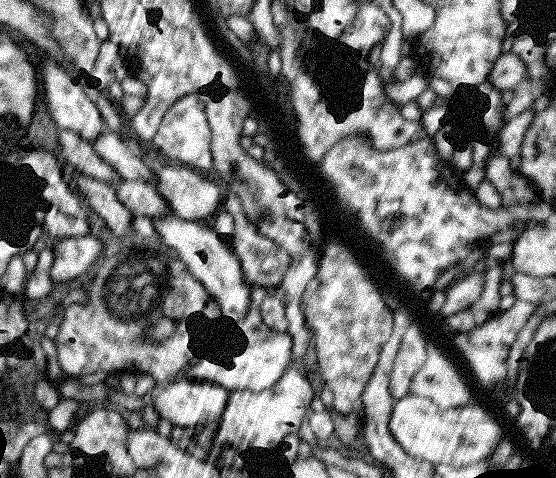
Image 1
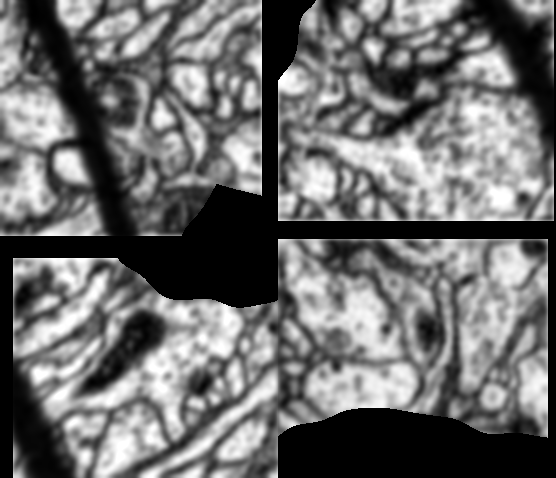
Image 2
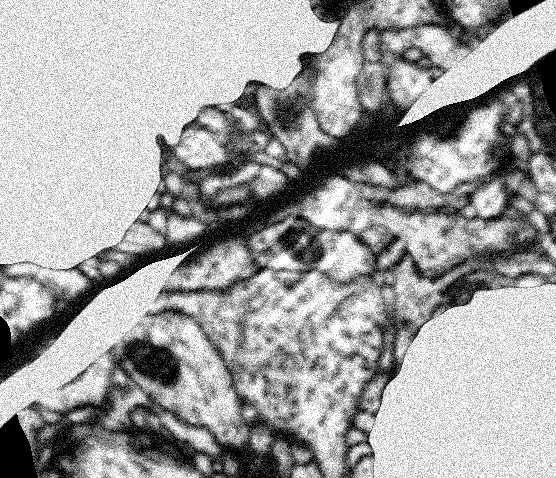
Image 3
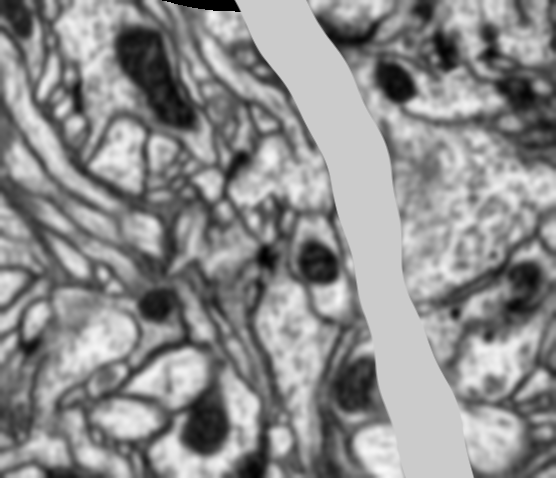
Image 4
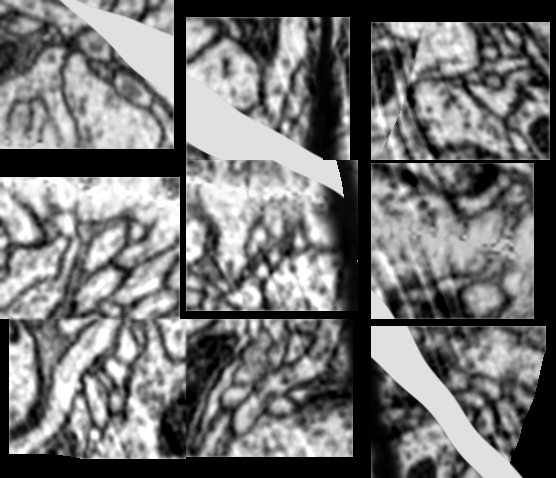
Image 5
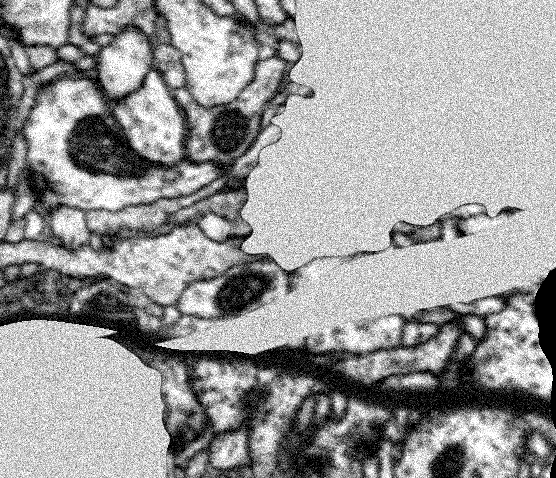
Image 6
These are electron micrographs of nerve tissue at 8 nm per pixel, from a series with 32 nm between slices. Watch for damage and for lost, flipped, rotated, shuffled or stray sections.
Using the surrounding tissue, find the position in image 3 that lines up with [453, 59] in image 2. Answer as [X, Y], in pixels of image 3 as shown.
[228, 447]

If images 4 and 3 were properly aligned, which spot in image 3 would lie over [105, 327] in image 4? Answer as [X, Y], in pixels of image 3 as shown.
[322, 99]

